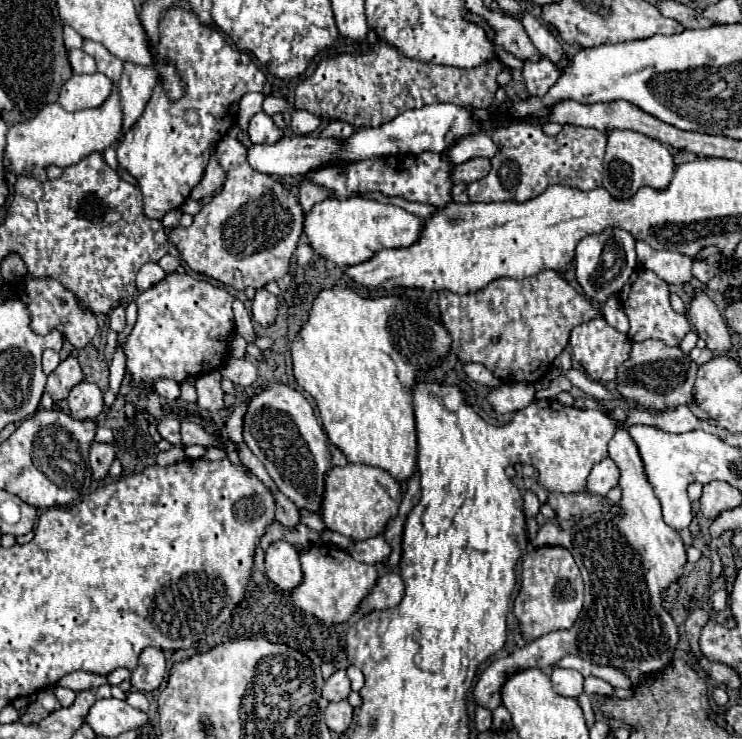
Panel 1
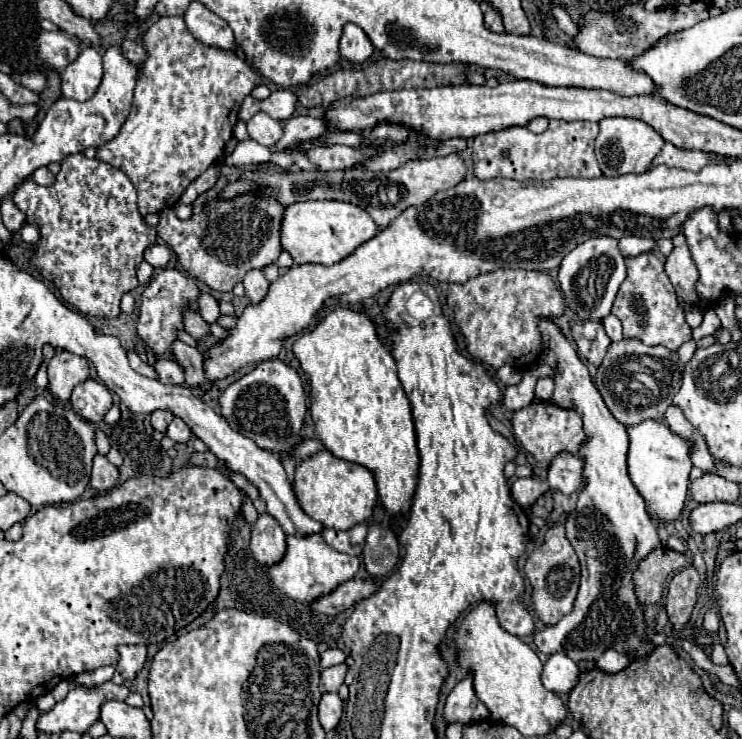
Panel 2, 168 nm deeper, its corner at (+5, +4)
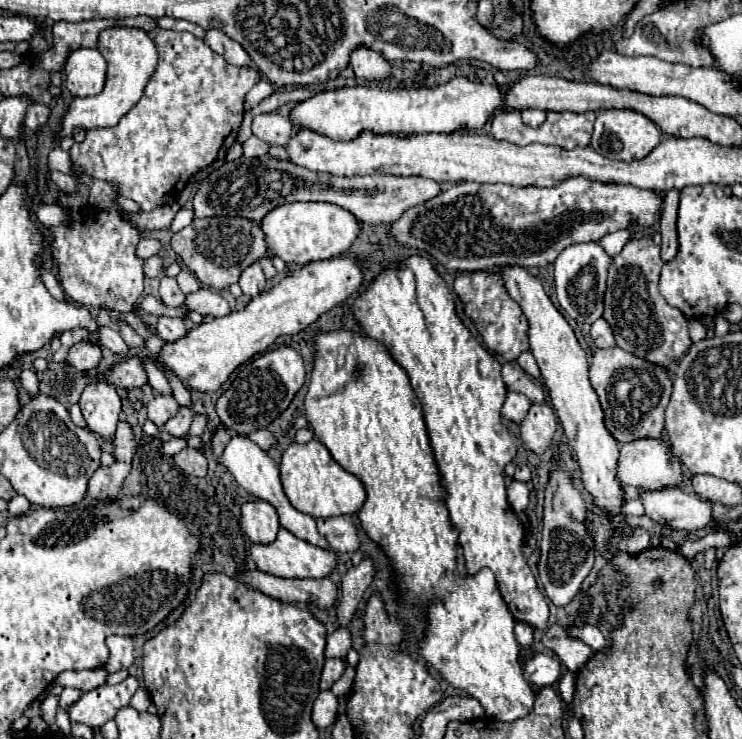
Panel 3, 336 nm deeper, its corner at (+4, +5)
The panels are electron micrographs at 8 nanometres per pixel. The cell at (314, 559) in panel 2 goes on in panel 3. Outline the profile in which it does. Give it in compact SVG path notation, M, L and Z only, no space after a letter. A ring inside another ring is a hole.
M280 528L278 538L272 544L254 544L250 554L258 570L266 574L274 574L278 578L326 578L336 570L338 564L338 554L334 550L320 548L306 540L300 540L284 528Z

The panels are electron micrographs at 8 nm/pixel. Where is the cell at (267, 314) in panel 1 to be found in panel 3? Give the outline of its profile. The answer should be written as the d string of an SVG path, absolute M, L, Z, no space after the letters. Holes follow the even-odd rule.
M254 262L252 266L248 266L242 276L240 276L240 288L244 294L248 296L258 296L260 292L264 292L266 288L266 278L262 274L262 268L258 262Z

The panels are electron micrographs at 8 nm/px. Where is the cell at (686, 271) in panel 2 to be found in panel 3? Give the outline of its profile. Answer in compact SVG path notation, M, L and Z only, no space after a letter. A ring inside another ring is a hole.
M678 190L666 192L664 198L664 212L660 218L660 234L662 234L662 260L672 262L678 254Z

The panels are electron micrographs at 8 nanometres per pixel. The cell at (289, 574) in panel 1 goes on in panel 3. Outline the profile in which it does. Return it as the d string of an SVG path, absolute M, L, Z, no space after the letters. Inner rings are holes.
M262 500L246 502L242 506L240 526L242 526L242 532L254 544L270 544L270 542L274 542L274 538L280 530L278 512L274 510L272 504L262 502Z

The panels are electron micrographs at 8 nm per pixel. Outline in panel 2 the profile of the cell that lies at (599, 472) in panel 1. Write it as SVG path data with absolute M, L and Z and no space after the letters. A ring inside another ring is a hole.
M557 453L547 467L547 483L553 491L571 495L581 489L581 459L573 453Z

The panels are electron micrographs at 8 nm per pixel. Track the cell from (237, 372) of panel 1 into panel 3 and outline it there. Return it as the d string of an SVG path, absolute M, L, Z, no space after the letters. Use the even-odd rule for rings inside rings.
M166 276L160 282L160 298L170 308L180 308L186 300L186 296L182 294L182 290L176 284L176 278L166 278Z

